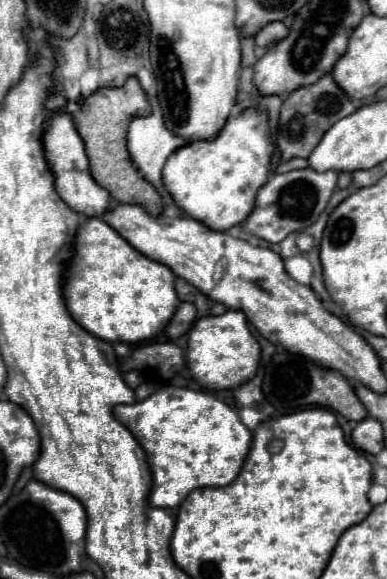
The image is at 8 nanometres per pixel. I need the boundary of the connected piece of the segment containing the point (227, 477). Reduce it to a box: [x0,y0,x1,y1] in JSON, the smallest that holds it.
[114,386,252,508]

